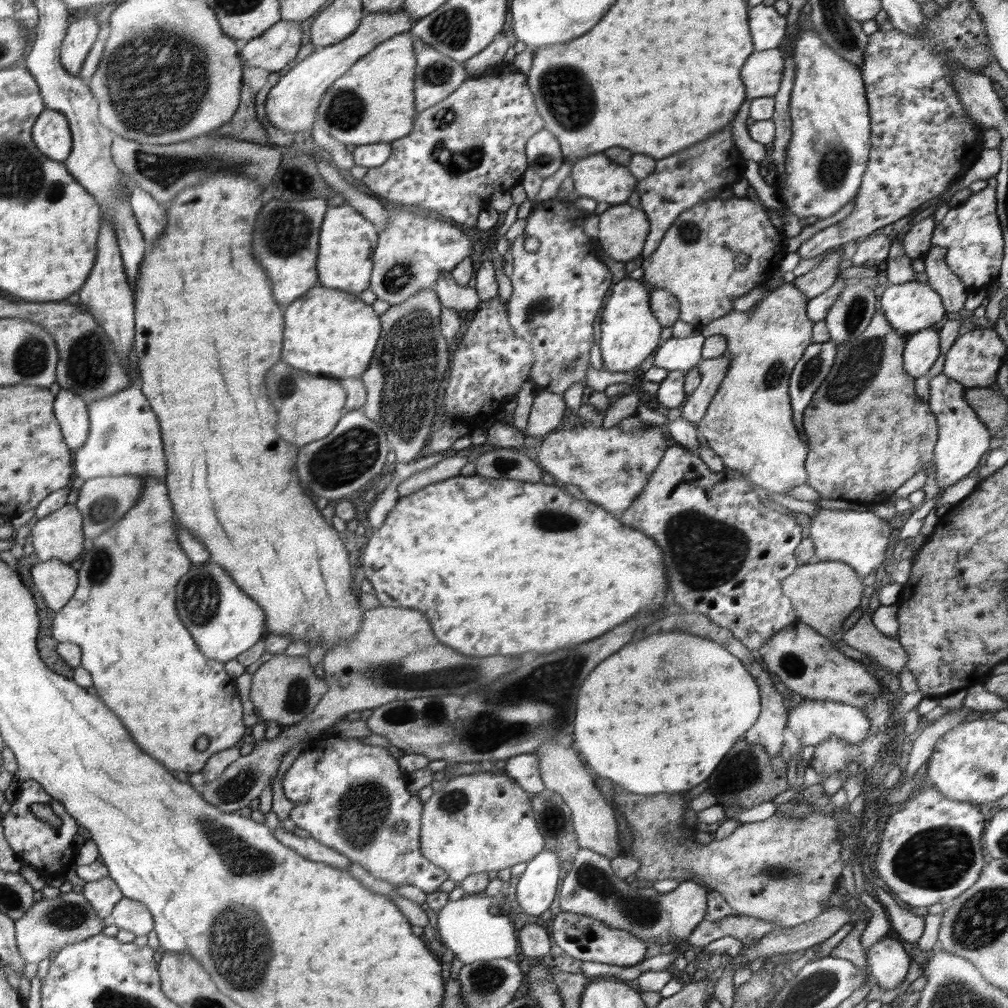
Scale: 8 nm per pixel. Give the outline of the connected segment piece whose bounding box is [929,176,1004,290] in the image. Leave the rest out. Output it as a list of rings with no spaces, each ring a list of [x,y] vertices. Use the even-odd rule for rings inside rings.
[[[990,177],[987,180],[987,186],[969,196],[962,204],[957,207],[950,208],[944,219],[934,227],[933,235],[930,240],[930,249],[932,247],[940,247],[946,250],[946,257],[944,262],[948,265],[948,268],[954,272],[954,276],[958,276],[960,281],[969,290],[978,290],[981,288],[989,288],[996,283],[999,271],[1004,256],[1004,242],[1003,232],[998,220],[997,215],[997,196],[996,196],[996,177]]]

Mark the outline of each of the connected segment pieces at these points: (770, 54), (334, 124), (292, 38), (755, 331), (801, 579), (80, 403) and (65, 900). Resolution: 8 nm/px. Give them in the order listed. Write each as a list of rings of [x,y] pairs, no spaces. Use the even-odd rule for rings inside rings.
[[[780,49],[754,51],[742,68],[742,82],[746,86],[746,98],[752,101],[760,97],[772,97],[779,86],[786,82],[783,76],[785,60]]]
[[[410,30],[396,34],[388,41],[381,42],[371,53],[357,61],[346,74],[338,77],[338,80],[329,86],[328,92],[321,98],[314,126],[326,131],[332,138],[345,145],[355,144],[356,146],[378,142],[389,143],[410,134],[414,117],[418,113],[415,109],[414,90],[416,55],[413,44],[415,39]]]
[[[280,20],[260,37],[249,40],[242,58],[251,66],[278,72],[296,58],[300,46],[303,46],[300,24]]]
[[[783,283],[778,289],[768,293],[754,310],[733,310],[727,316],[722,316],[700,329],[705,337],[715,334],[726,337],[725,352],[731,354],[731,361],[723,382],[696,429],[702,432],[702,436],[708,441],[708,447],[723,460],[726,467],[743,473],[751,483],[760,485],[767,492],[783,495],[787,495],[790,488],[804,484],[807,479],[805,458],[808,445],[806,440],[801,439],[797,426],[793,423],[789,379],[806,347],[813,343],[811,338],[814,323],[806,316],[808,301],[809,298],[793,283]]]
[[[820,561],[798,565],[789,577],[781,582],[783,593],[791,600],[796,620],[807,624],[822,636],[836,638],[842,623],[855,608],[863,607],[862,577],[842,561]]]
[[[61,389],[57,394],[54,410],[62,428],[62,436],[68,448],[75,452],[85,444],[89,436],[89,409],[87,404],[74,392]]]
[[[79,889],[67,893],[60,893],[56,898],[48,899],[38,895],[32,909],[28,909],[18,920],[15,920],[15,941],[21,957],[27,962],[39,963],[50,959],[69,944],[82,942],[91,936],[102,933],[102,929],[109,923],[98,918]]]

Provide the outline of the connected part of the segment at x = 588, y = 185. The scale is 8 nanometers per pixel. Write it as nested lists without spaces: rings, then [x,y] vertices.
[[[602,153],[592,154],[573,164],[571,174],[576,193],[609,205],[626,203],[635,191],[636,178],[629,168]]]

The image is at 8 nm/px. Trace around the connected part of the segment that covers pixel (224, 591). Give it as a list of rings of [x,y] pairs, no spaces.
[[[216,564],[194,566],[178,582],[178,614],[194,630],[198,646],[208,659],[226,663],[252,648],[266,632],[264,611]]]

